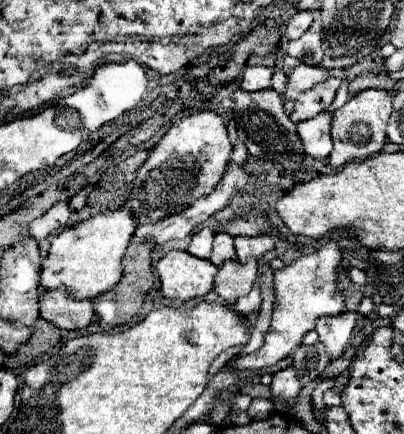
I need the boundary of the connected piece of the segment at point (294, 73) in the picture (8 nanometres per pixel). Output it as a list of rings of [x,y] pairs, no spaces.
[[[299,65],[295,69],[291,69],[287,73],[287,89],[283,93],[283,97],[289,99],[297,99],[297,93],[311,89],[313,85],[317,85],[319,81],[325,81],[333,75],[337,75],[337,69],[321,69],[321,67],[311,67],[311,65]]]

